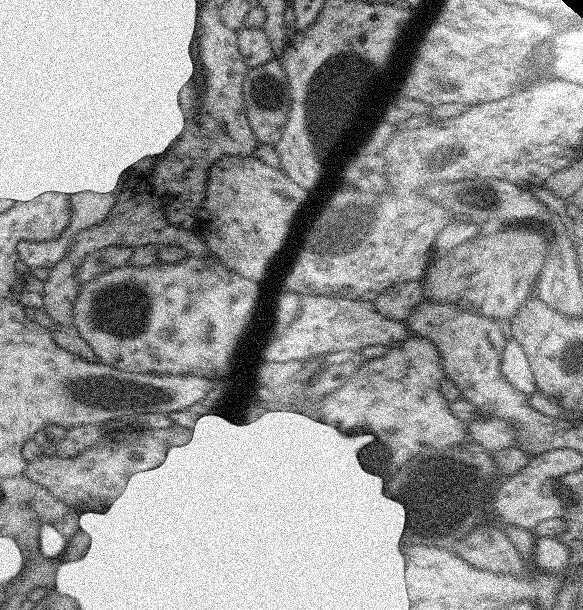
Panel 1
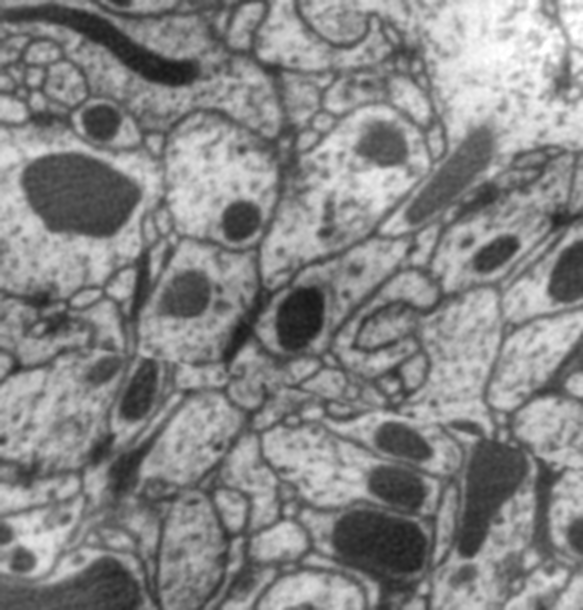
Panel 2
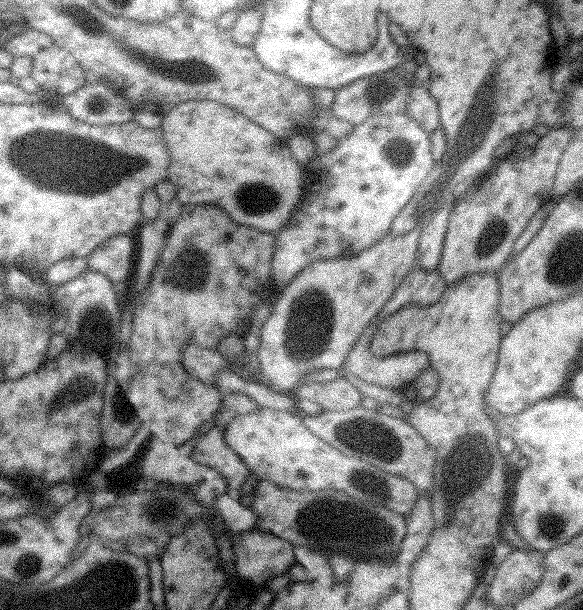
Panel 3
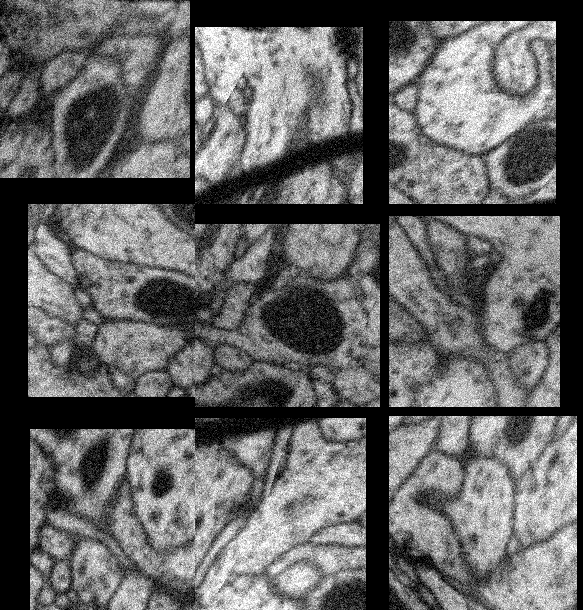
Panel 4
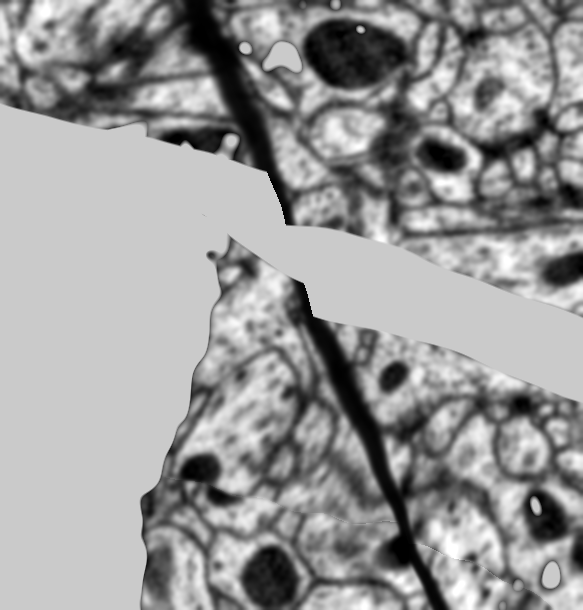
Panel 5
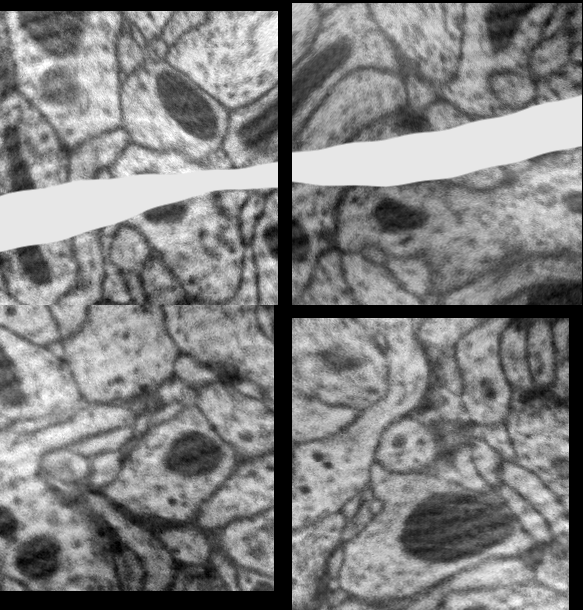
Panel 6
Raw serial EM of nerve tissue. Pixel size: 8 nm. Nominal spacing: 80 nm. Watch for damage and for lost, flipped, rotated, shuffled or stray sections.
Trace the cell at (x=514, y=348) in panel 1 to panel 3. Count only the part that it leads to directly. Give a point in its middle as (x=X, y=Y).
(x=241, y=516)

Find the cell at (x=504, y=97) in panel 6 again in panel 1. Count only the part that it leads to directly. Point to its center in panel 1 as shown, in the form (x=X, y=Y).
(x=254, y=49)

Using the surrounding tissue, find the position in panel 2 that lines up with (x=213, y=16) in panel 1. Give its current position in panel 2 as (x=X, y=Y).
(x=72, y=34)

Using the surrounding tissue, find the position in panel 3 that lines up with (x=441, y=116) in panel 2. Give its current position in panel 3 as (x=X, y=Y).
(x=445, y=109)

